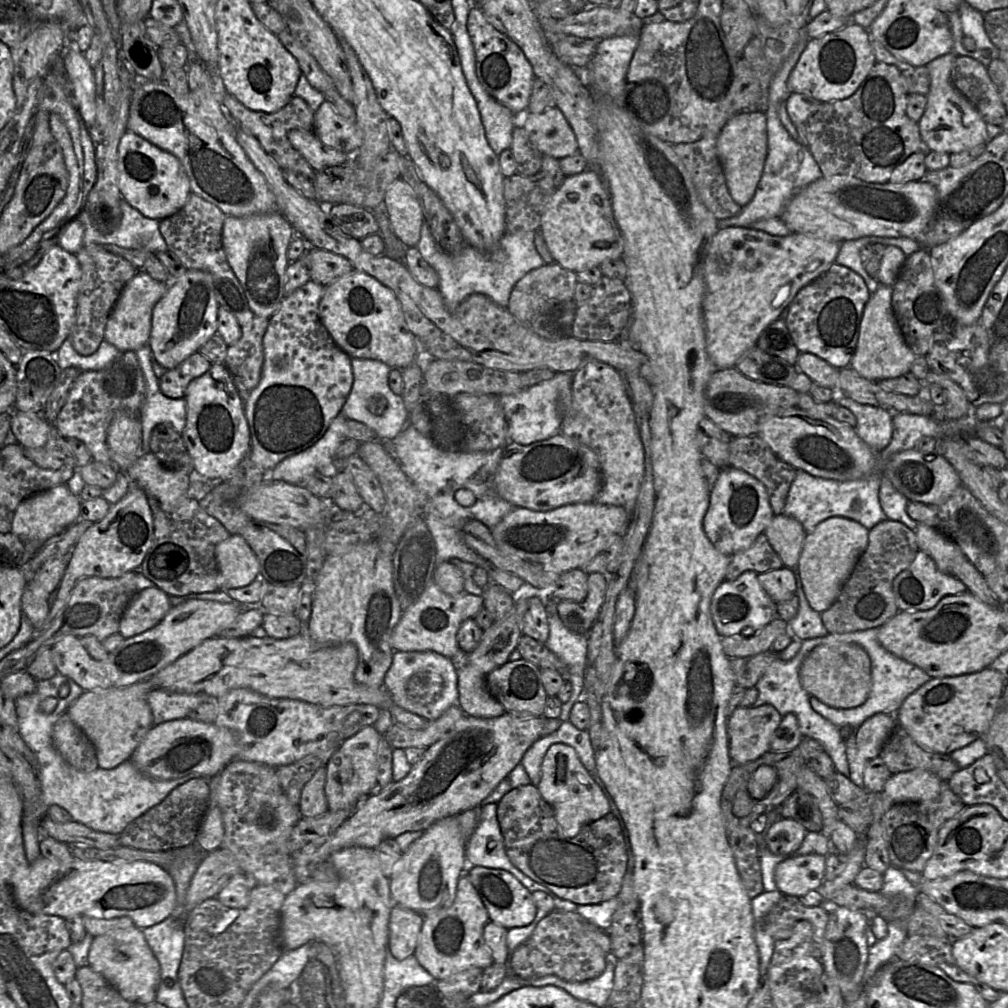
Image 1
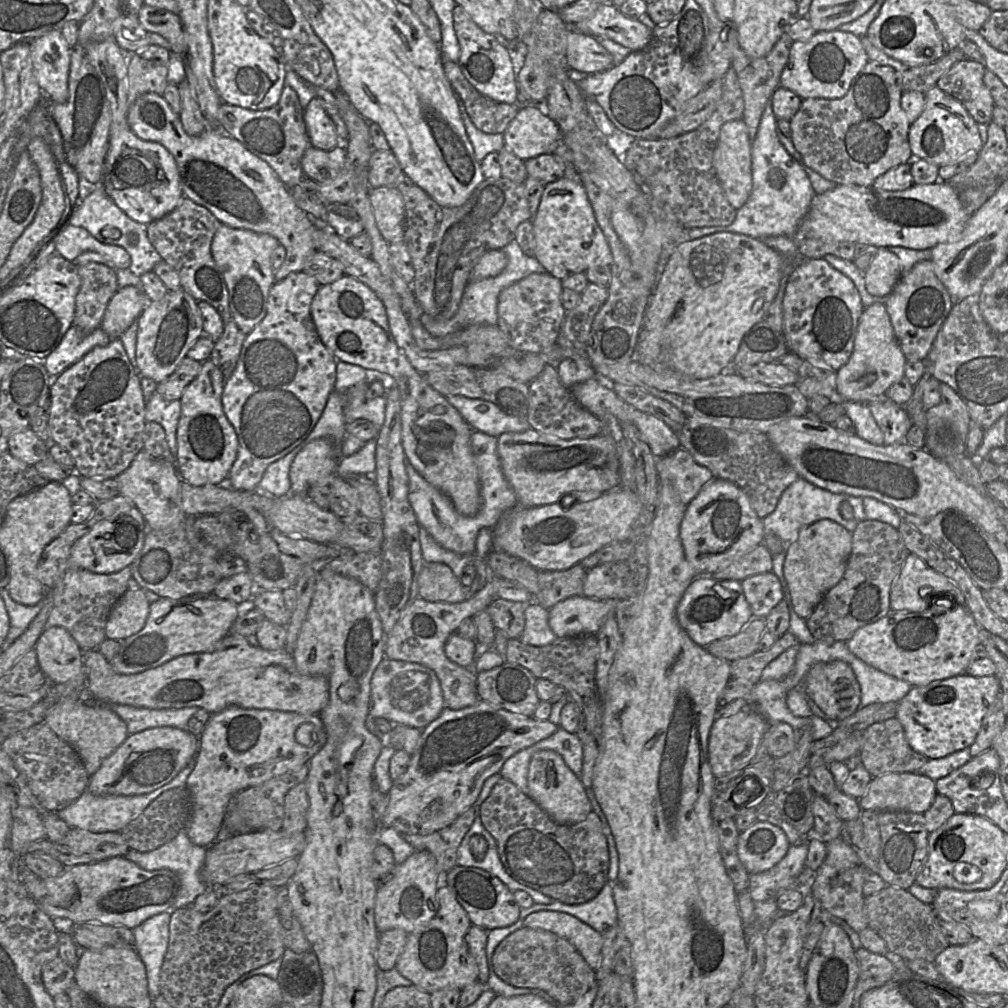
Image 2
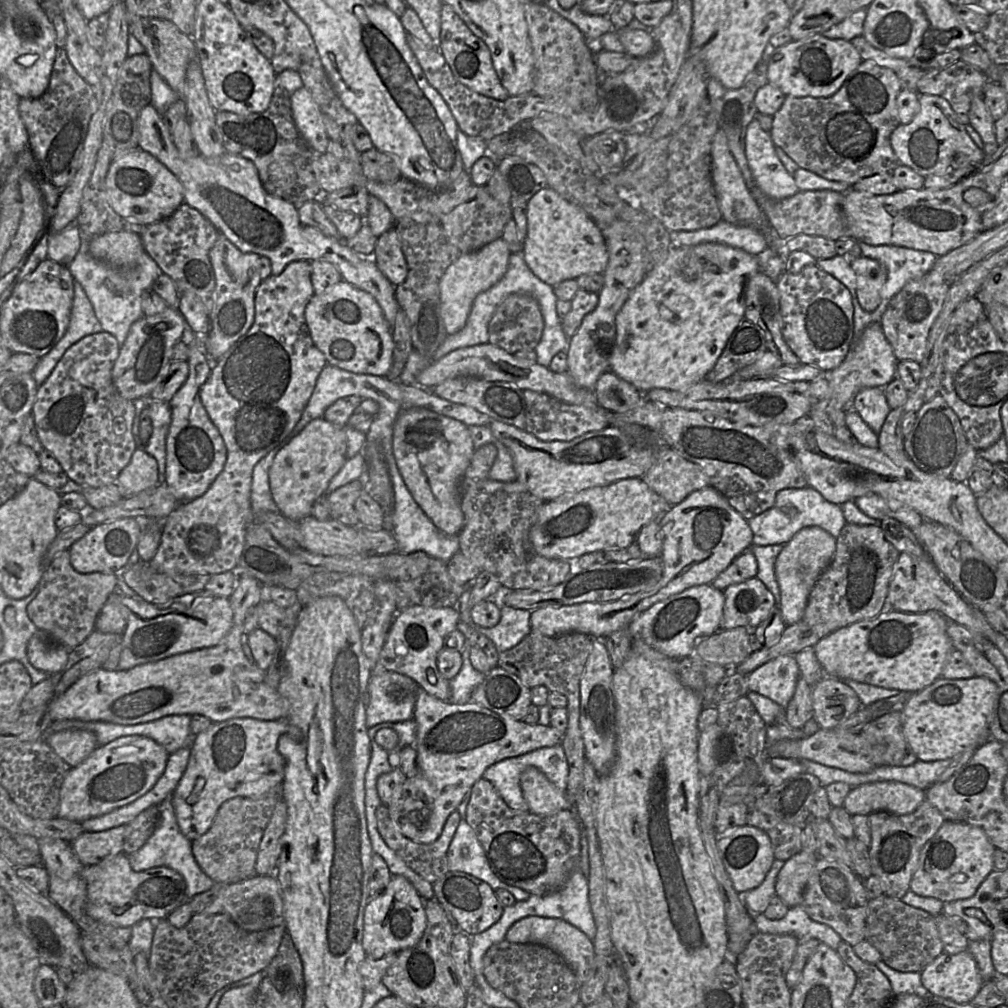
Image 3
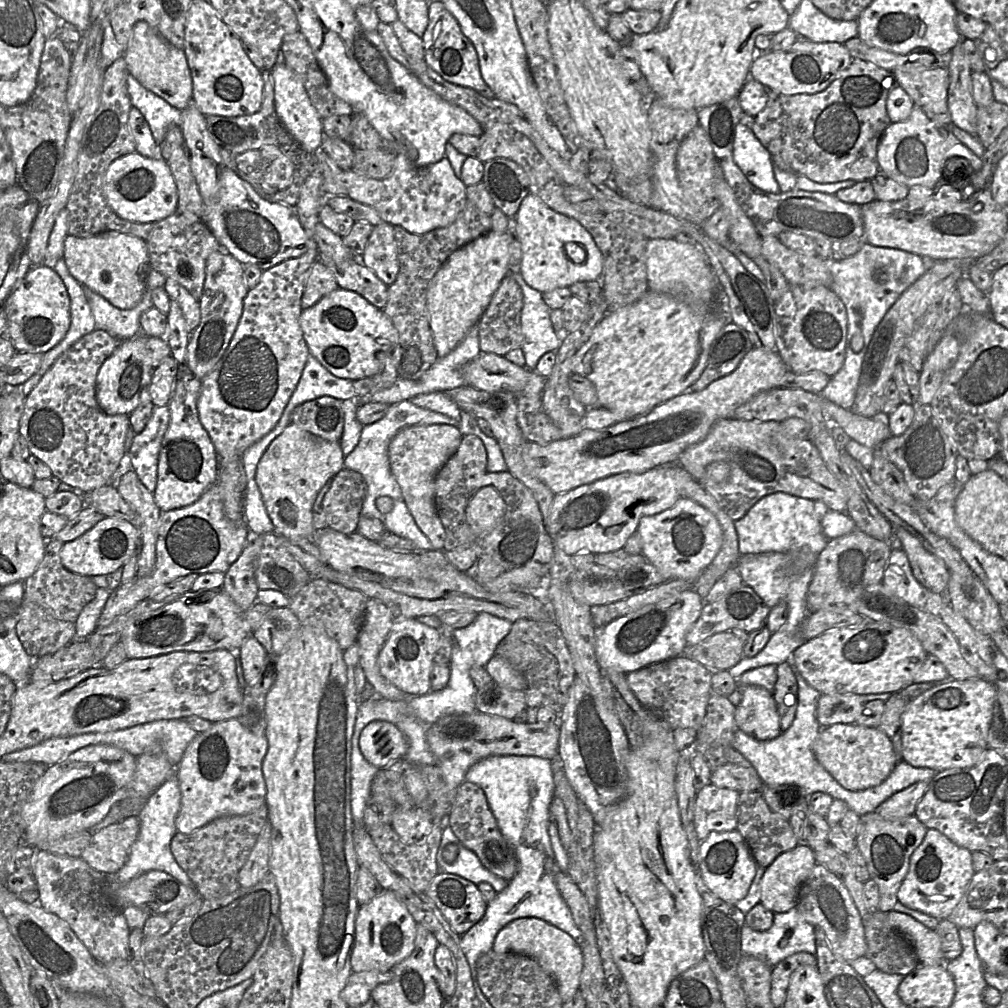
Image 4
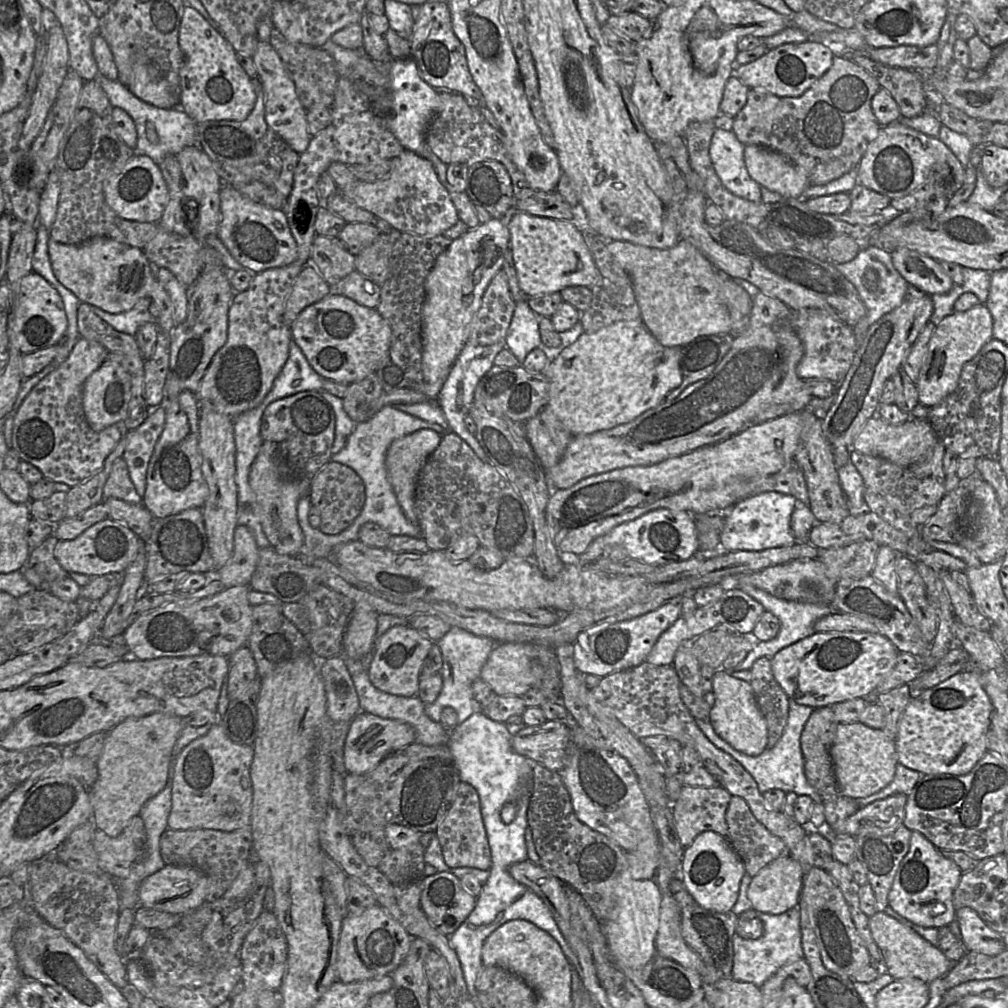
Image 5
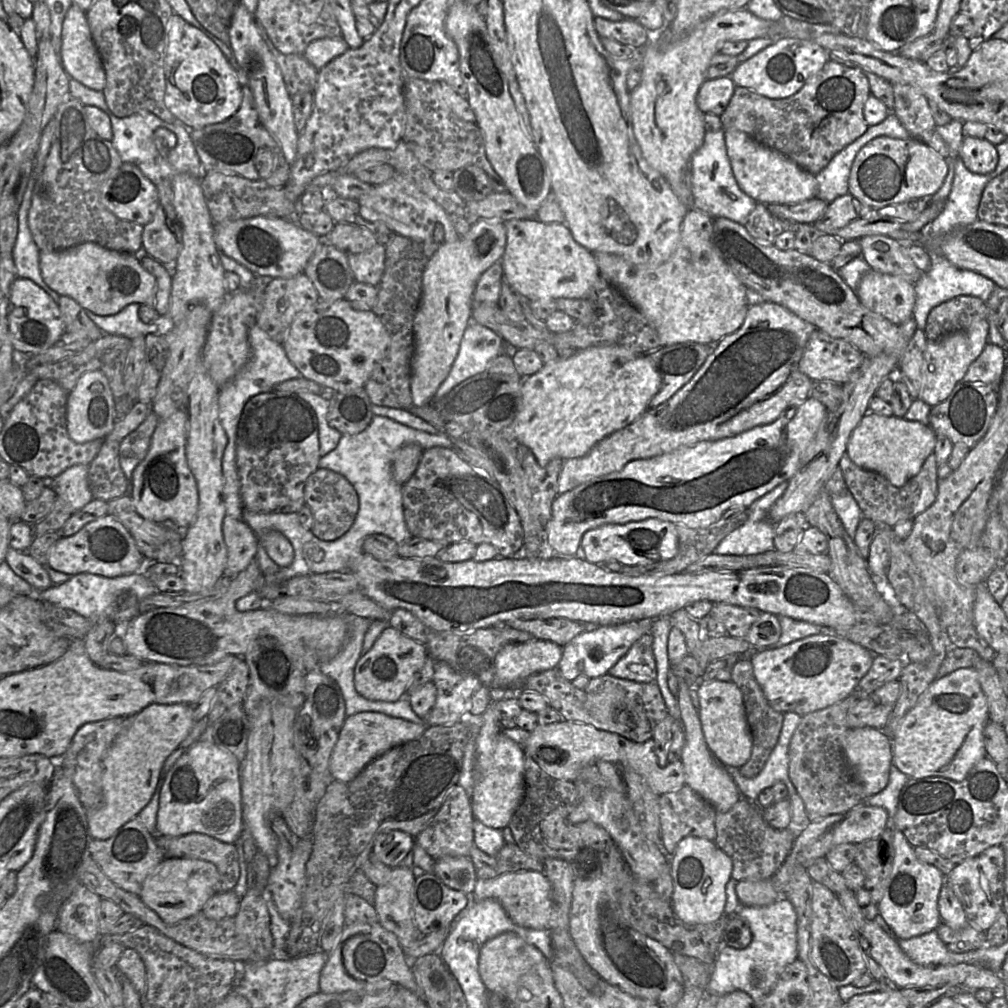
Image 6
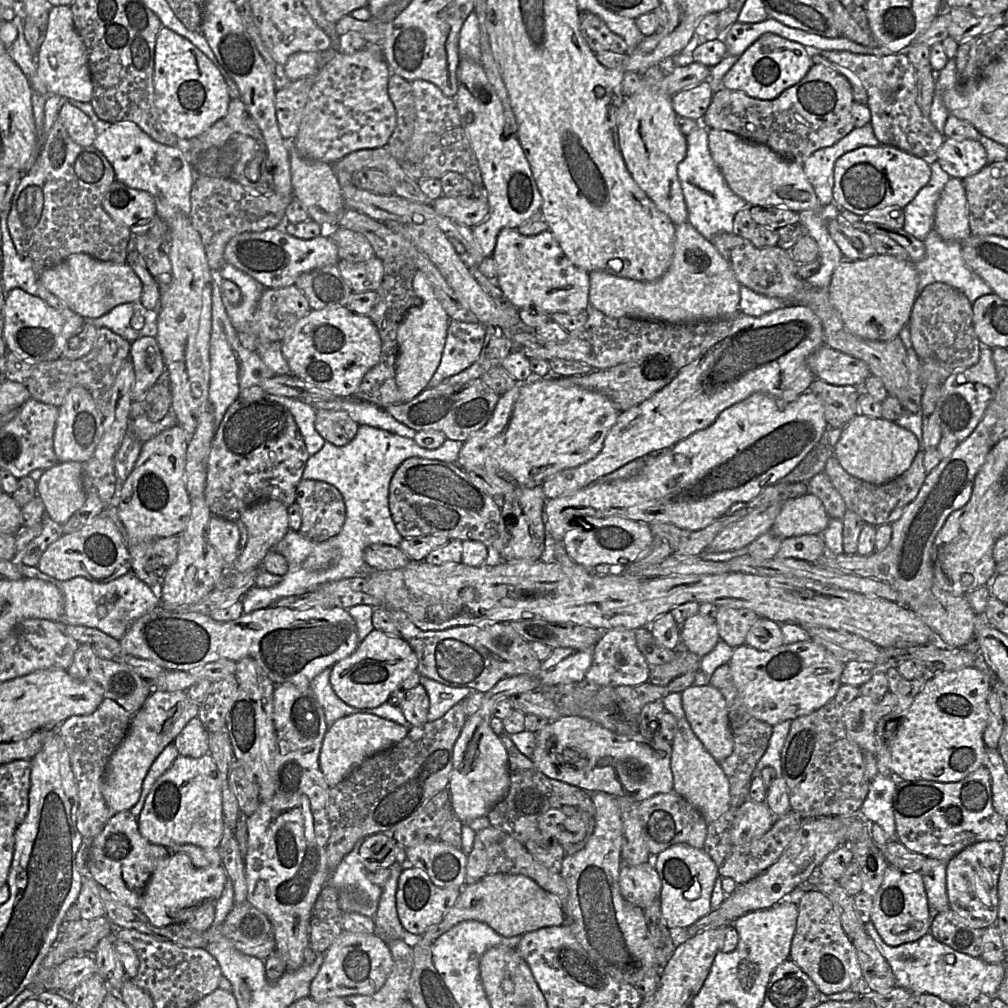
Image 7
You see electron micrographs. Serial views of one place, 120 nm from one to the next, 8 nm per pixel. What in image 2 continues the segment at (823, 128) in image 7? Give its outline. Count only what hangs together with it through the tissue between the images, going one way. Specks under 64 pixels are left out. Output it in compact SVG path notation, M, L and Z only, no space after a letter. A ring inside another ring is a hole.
M869 60L842 98L803 99L798 111L789 120L790 139L801 154L802 165L837 185L872 187L877 177L898 165L908 163L912 156L908 142L911 123L901 107L903 93L901 74L896 69Z

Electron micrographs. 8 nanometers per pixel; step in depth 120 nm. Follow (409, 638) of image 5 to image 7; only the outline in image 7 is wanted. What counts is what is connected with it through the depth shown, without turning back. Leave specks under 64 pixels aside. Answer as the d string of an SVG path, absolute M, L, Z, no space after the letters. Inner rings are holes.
M374 629L353 654L331 667L330 683L337 696L348 705L376 708L386 703L391 693L417 668L417 655L406 640Z

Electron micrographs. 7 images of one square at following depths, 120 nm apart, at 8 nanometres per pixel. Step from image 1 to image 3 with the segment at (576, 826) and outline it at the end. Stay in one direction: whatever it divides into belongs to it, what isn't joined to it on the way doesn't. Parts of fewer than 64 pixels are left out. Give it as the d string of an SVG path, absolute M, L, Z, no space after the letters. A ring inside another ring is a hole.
M529 766L522 772L520 786L529 811L534 814L552 815L571 808L565 790L557 787L535 766Z

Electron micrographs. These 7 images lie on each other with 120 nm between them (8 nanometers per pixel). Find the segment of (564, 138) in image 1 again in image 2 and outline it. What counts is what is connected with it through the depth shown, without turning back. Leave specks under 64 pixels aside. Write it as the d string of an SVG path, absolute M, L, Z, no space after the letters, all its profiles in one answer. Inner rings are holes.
M541 104L521 107L503 136L504 147L522 160L554 154L564 143L559 125L544 112Z

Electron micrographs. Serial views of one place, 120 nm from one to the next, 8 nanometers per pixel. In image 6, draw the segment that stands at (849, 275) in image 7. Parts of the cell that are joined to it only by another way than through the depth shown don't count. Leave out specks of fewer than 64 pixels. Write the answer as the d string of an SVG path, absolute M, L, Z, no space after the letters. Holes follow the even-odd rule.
M871 269L862 277L855 292L863 306L895 325L903 324L913 315L915 284L900 276Z

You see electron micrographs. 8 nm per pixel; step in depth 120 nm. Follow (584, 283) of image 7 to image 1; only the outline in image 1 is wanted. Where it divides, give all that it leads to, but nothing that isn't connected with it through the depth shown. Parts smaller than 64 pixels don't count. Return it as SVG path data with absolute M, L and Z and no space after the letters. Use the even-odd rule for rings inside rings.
M594 168L566 176L546 207L539 231L554 263L575 272L622 257L624 250L624 236L615 220L605 180Z

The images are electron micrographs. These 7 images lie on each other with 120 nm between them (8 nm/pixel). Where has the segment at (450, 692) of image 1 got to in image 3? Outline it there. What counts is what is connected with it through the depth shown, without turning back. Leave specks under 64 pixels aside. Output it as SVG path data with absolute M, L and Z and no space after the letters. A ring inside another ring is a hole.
M393 671L373 673L368 683L366 726L371 728L383 722L400 722L413 719L418 686L408 676Z

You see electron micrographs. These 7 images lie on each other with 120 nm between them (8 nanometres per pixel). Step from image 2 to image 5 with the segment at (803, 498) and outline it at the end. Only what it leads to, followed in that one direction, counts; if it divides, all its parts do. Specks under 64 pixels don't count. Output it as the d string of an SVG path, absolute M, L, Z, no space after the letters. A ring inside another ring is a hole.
M764 492L739 501L724 512L726 519L720 535L719 551L762 551L794 545L797 541L790 521L797 504L793 496L779 492Z

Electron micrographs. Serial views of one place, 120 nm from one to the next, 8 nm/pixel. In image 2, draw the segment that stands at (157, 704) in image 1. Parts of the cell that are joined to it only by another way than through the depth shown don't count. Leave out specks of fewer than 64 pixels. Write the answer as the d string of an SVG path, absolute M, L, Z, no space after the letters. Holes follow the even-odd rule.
M113 705L114 712L126 723L129 735L155 727L174 727L187 730L188 721L200 709L149 709L130 705Z

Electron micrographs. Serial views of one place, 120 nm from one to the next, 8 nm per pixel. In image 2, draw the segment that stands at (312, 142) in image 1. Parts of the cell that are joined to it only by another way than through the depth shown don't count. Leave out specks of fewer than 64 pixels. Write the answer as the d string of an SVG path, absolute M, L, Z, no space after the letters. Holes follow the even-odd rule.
M310 146L302 157L304 172L318 184L333 180L344 168L347 152L343 147L321 150Z

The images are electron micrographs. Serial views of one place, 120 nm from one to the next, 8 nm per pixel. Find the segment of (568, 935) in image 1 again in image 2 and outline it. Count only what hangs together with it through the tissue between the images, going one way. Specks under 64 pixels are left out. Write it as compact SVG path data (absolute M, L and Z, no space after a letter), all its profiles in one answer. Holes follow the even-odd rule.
M529 927L513 932L496 947L491 968L507 984L545 991L551 1002L559 1007L576 1002L597 984L596 971L568 940L549 931Z

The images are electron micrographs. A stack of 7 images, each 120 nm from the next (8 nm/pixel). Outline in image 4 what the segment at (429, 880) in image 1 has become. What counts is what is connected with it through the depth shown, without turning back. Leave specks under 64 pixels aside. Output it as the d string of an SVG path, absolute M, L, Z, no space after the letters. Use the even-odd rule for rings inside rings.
M384 890L366 905L360 906L355 923L355 942L351 955L353 973L386 972L413 952L417 923L398 896Z

